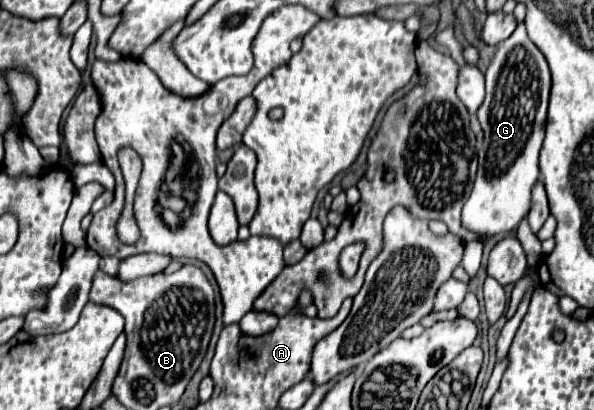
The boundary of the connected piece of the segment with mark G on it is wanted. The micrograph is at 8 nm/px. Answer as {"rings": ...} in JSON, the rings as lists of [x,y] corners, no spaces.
{"rings":[[[519,23],[513,35],[497,45],[497,51],[485,71],[485,99],[477,113],[477,119],[485,133],[485,141],[483,149],[479,151],[477,181],[473,185],[469,201],[463,207],[463,227],[479,233],[485,239],[515,231],[521,219],[531,209],[531,189],[539,179],[539,151],[543,145],[543,133],[547,121],[549,89],[551,89],[551,73],[547,61],[543,53],[527,37],[525,25]]]}

